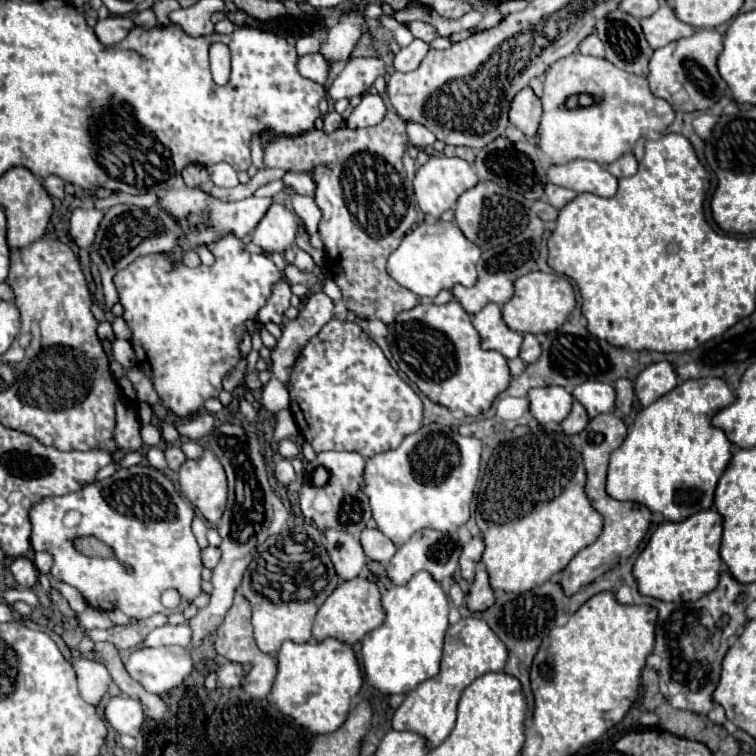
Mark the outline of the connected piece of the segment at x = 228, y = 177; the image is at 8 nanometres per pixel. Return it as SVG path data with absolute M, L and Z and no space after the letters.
M229 163L211 165L211 167L207 167L207 173L209 173L211 181L213 181L217 187L237 187L237 185L239 185L239 181L237 181L237 171L235 171Z

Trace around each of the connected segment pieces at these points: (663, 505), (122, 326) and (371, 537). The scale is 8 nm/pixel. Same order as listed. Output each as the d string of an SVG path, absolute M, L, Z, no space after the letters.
M705 377L689 379L661 399L657 399L655 403L651 403L647 409L641 409L635 417L635 423L629 427L623 445L611 453L605 487L607 495L617 501L631 501L643 505L651 513L661 513L667 521L673 523L685 521L689 515L709 509L713 505L717 481L731 461L731 441L721 429L711 425L711 417L733 401L735 393L727 387L723 379Z
M116 317L111 324L116 339L130 339L131 333L122 317Z
M379 529L361 531L361 539L359 541L361 541L361 547L363 547L367 559L379 561L383 565L387 565L391 561L391 557L395 555L395 551L397 551L393 541L387 539Z

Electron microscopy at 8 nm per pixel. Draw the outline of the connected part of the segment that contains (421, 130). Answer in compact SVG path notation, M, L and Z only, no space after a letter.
M409 123L407 125L407 135L409 135L409 143L413 147L419 147L419 149L429 149L435 143L435 135L419 123Z

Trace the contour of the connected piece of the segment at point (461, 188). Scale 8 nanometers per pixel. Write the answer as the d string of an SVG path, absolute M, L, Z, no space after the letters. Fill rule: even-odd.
M433 155L433 157L429 157L429 161L423 167L419 167L413 185L415 185L415 197L417 197L417 203L419 203L421 211L427 213L427 215L439 217L447 209L453 209L455 203L457 203L457 199L469 187L475 187L477 183L479 183L479 177L475 175L473 167L467 161L463 161L459 157Z

